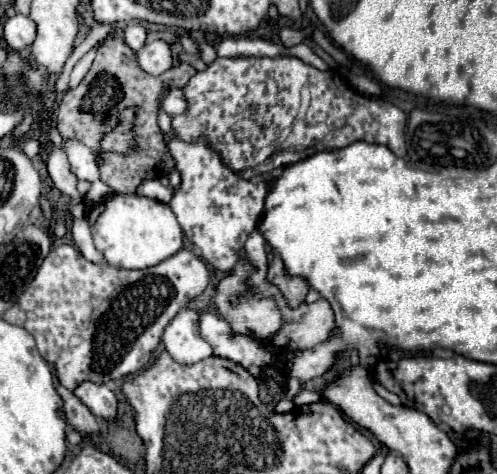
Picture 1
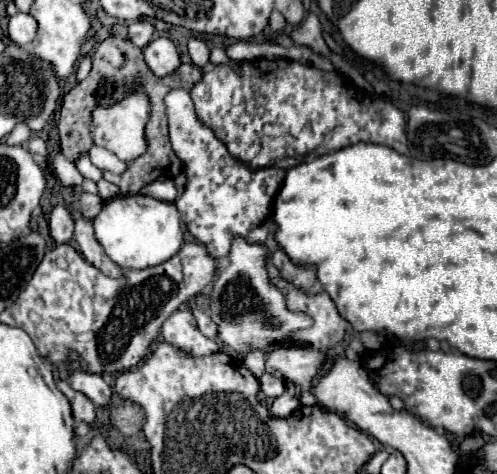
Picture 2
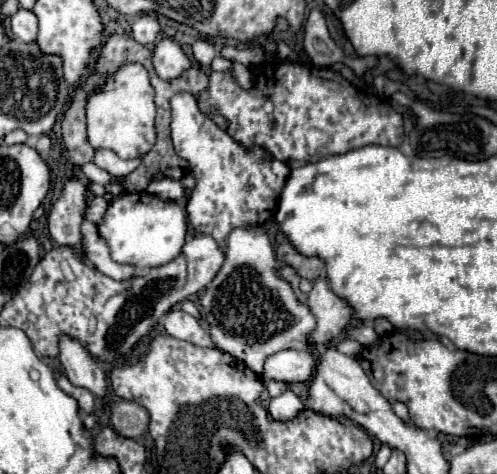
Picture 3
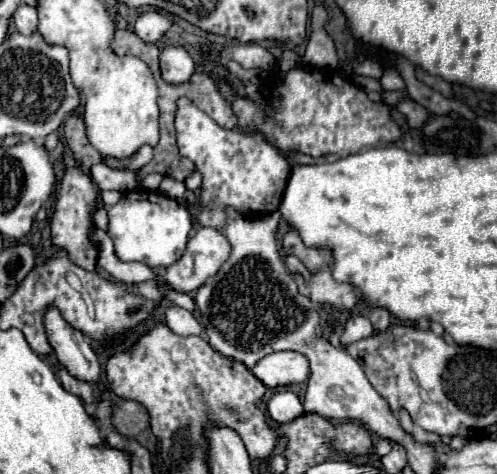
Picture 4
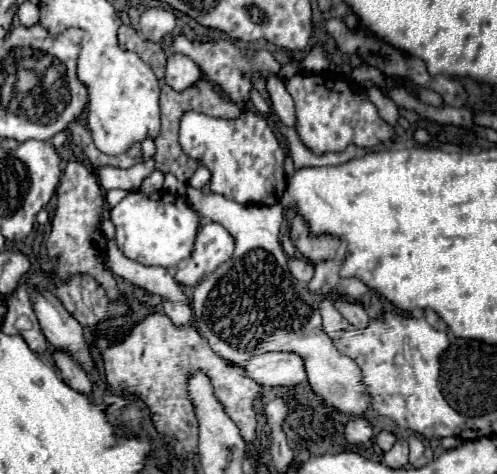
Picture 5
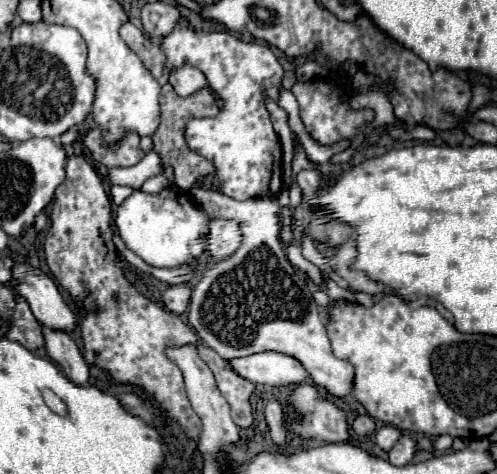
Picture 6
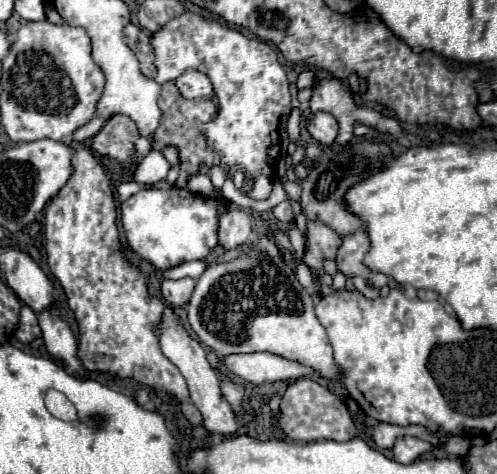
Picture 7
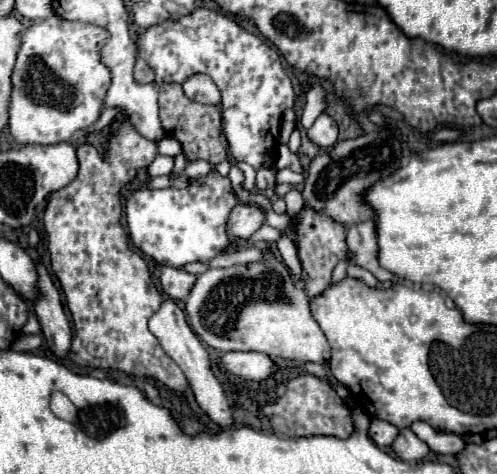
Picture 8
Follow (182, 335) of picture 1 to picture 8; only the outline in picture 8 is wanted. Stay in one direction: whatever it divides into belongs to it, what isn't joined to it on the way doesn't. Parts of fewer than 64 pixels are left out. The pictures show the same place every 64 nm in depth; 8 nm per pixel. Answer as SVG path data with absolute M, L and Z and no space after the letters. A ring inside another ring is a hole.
M162 266L162 288L168 294L168 298L172 300L182 300L188 296L190 288L196 282L196 276L182 270L182 268L170 268L170 266Z

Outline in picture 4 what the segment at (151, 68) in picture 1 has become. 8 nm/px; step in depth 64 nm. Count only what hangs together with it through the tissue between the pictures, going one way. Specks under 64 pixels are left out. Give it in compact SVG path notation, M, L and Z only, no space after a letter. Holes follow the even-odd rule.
M170 46L162 50L160 56L160 68L162 68L162 78L168 84L184 84L192 78L194 74L194 60L182 46Z

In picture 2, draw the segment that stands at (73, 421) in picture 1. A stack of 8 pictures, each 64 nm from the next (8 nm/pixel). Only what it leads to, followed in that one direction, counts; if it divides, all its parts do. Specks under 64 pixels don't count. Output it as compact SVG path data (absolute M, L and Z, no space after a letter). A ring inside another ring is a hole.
M58 380L58 388L60 388L60 392L64 392L64 396L68 396L70 404L72 404L74 420L84 420L84 422L94 424L96 414L94 414L92 400L88 396L84 396L82 392L76 392L66 380Z

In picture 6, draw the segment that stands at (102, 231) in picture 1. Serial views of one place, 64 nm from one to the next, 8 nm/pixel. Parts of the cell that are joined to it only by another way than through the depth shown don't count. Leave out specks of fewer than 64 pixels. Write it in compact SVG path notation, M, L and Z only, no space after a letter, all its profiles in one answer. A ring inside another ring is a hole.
M164 188L158 194L136 190L116 210L116 226L124 244L146 264L156 268L176 268L198 260L206 250L210 216L196 204L188 192Z

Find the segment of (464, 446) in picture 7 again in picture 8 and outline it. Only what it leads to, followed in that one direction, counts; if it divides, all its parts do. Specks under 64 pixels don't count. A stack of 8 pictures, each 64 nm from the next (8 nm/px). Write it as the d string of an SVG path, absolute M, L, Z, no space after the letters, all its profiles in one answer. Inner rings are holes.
M418 422L418 430L414 428L414 432L418 432L418 436L422 440L426 440L426 444L430 446L432 452L436 454L456 454L464 448L464 440L458 434L450 434L450 432L436 432L432 426L422 426L422 422Z

